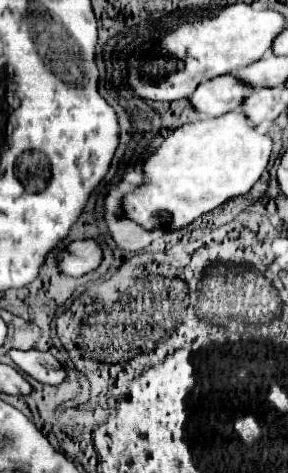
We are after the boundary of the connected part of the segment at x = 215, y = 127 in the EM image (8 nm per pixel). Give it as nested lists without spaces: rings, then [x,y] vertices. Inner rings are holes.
[[[242,111],[182,125],[144,163],[142,171],[148,181],[124,199],[124,211],[128,211],[128,219],[136,219],[146,229],[156,229],[170,221],[162,227],[176,231],[226,201],[246,195],[266,171],[270,153],[272,137],[256,133]],[[164,213],[170,219],[164,219]]]

